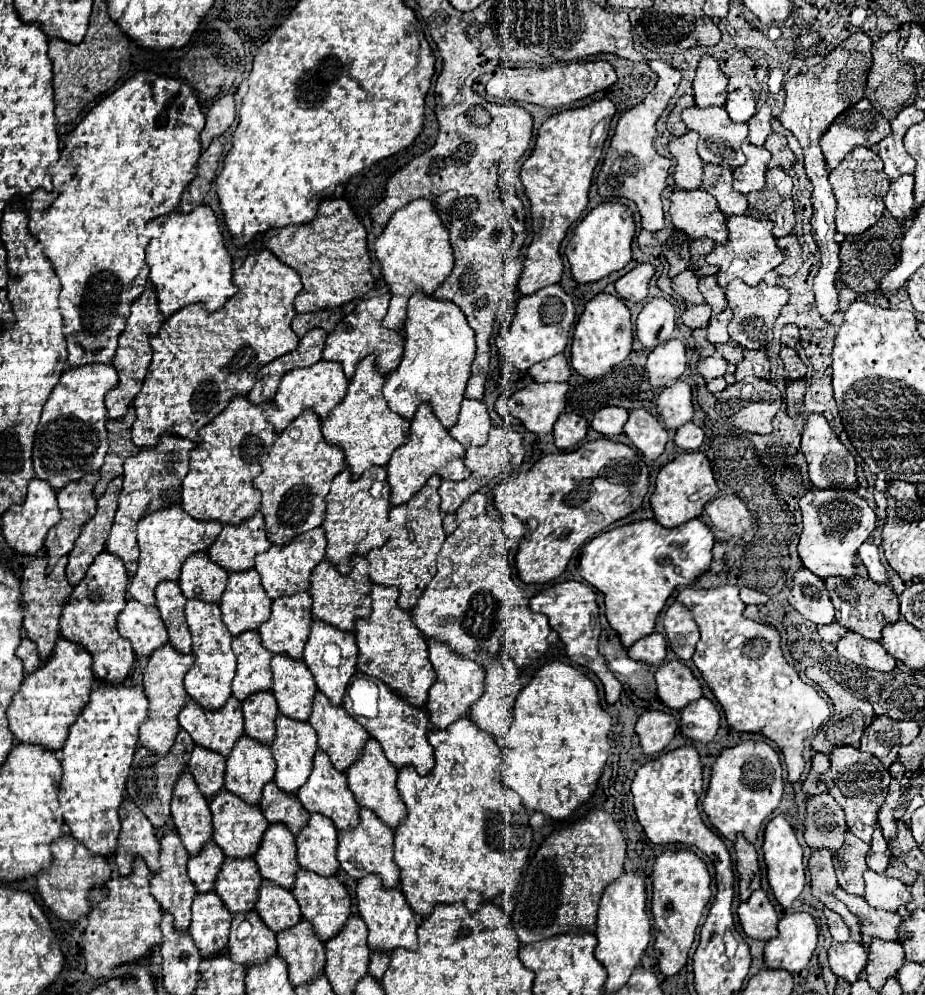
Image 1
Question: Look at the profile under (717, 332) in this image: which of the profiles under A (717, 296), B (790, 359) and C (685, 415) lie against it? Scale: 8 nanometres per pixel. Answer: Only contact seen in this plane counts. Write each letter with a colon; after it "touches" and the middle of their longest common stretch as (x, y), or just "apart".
A: touches (720, 311)
B: apart
C: apart

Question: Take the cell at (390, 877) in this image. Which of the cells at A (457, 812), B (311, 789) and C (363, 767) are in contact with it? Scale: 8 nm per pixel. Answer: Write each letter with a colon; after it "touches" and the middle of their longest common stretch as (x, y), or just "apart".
A: touches (394, 859)
B: touches (353, 827)
C: touches (378, 817)

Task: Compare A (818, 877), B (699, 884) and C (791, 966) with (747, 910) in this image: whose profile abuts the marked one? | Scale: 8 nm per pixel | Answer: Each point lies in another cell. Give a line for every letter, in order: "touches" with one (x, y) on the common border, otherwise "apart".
A: apart
B: apart
C: touches (777, 931)

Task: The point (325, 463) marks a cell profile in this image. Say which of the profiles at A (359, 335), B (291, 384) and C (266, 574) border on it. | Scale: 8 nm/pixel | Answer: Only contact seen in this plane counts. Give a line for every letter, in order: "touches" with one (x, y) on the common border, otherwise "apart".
A: apart
B: touches (299, 415)
C: touches (296, 536)

